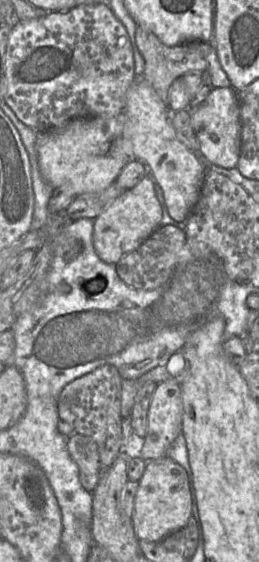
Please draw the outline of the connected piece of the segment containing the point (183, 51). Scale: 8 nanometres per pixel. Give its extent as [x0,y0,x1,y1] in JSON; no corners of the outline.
[134,25,212,103]

